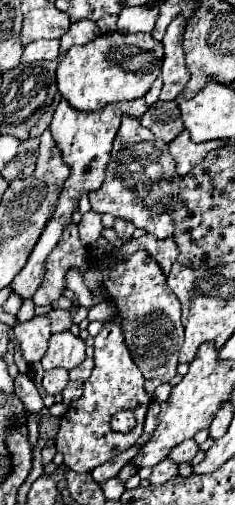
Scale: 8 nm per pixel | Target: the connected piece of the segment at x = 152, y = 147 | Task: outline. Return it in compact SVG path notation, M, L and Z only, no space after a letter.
M125 118L113 142L111 162L107 166L107 178L97 192L89 194L89 202L97 214L113 214L131 220L137 228L155 234L155 238L171 238L171 206L179 192L179 174L173 156L169 154L169 144L157 140L151 130L143 128L139 120Z

